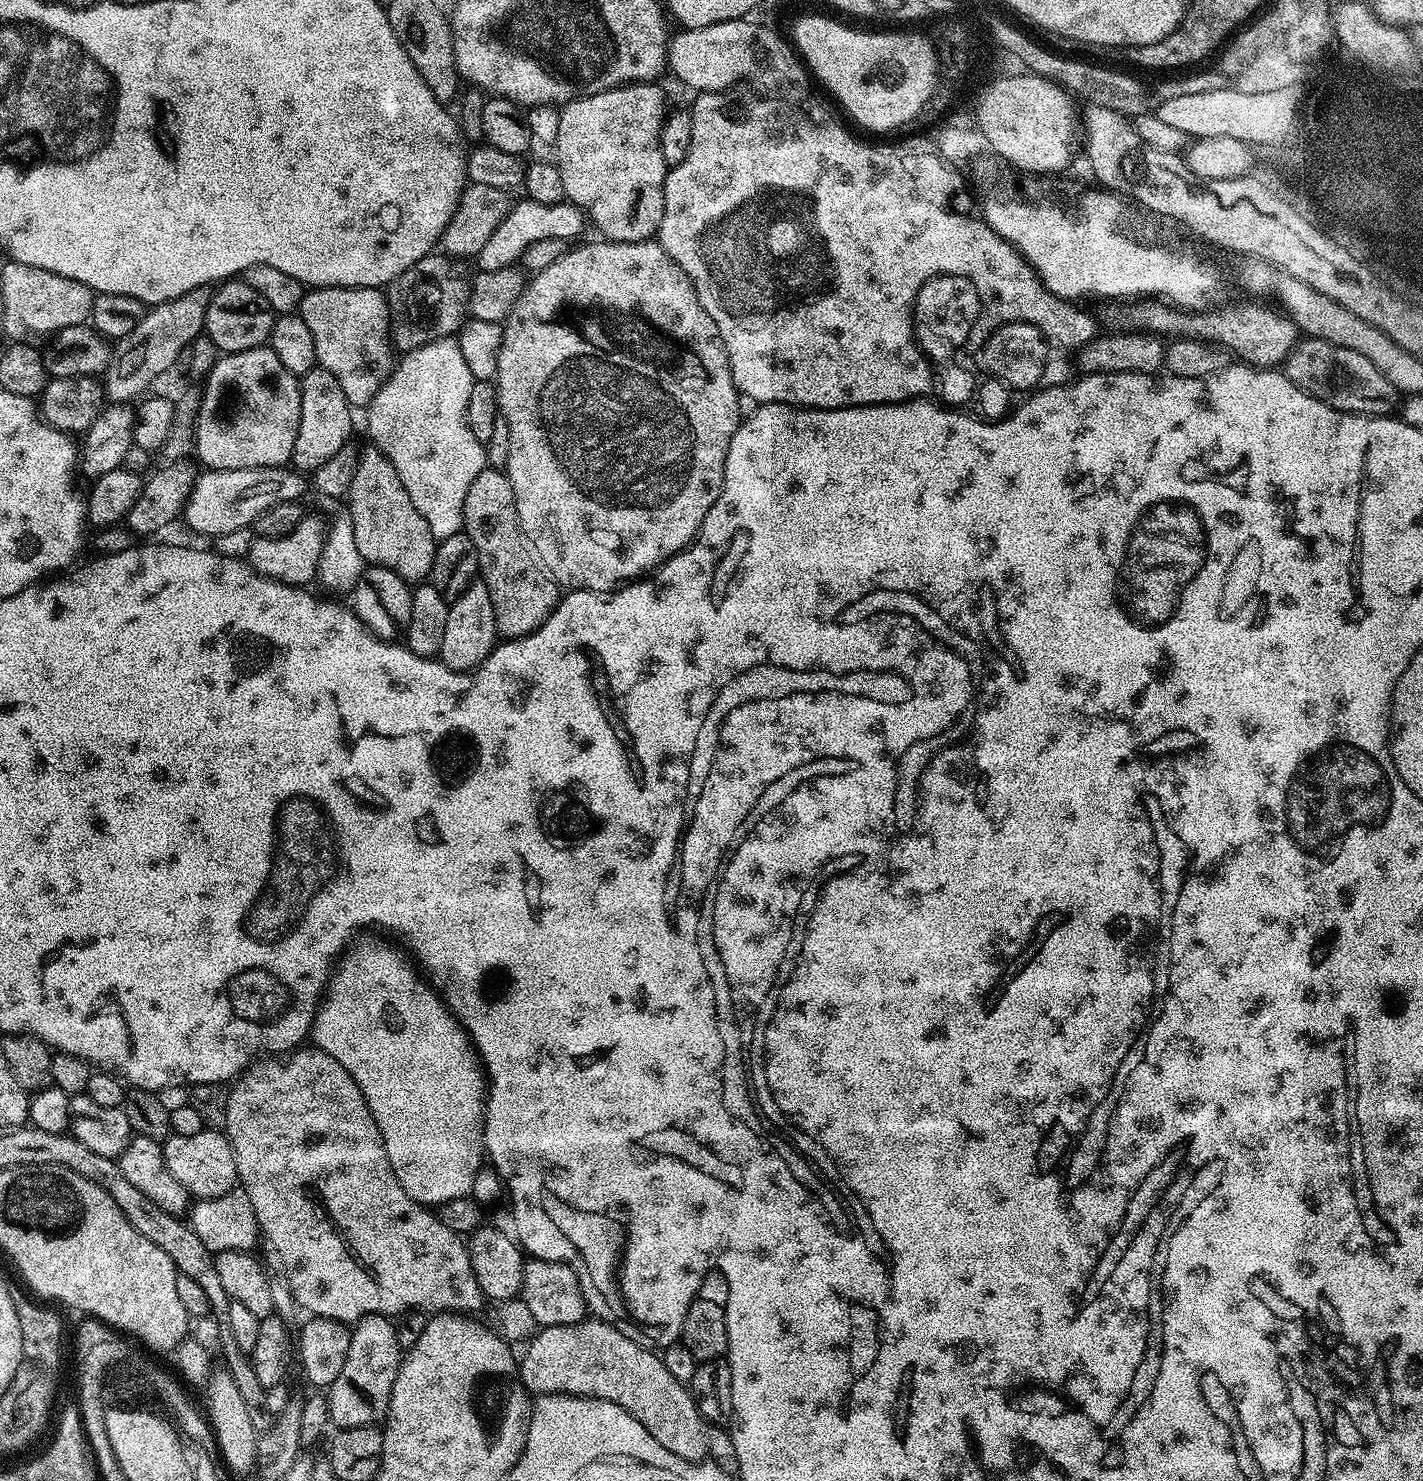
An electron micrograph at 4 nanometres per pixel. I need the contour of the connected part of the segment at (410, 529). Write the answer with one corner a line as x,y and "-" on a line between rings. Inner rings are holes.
375,446
363,449
358,470
354,470
354,478
346,493
347,500
350,506
348,515
354,523
354,542
357,543
358,552
367,565
390,569
409,582
424,582
431,577
438,542
430,534
430,526
426,526
426,518
418,514
410,494
406,493
402,478
398,478
398,470
394,470
394,466

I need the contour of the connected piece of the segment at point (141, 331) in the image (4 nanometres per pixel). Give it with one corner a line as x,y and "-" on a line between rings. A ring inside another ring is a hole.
208,286
195,288
170,302
149,307
145,311
148,313
145,316
143,313
129,327
127,334
115,341
112,361
108,363
108,371
102,376
109,401
135,401
141,394
149,391
147,388
151,380
156,380
163,372
177,367
180,352
192,345
197,336
204,332
206,310
212,301
212,293
213,289

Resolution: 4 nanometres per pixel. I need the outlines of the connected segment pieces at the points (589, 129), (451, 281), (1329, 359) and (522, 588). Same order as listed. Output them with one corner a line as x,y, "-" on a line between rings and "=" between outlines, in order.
659,83
623,84
602,94
571,100
559,109
558,138
554,163
562,174
562,190
567,203
586,213
587,219
600,231
599,235
613,242
651,240
660,231
664,209
664,178
668,165
662,158
660,131
664,126
664,92
=
449,254
423,256
410,270
402,273
390,285
390,307
392,310
392,342
401,353
412,352
435,340
455,337
469,315
468,303
472,293
472,276
463,259
=
1304,338
1297,343
1282,365
1285,378
1294,382
1303,392
1326,402
1339,412
1353,412
1355,416
1392,416
1401,403
1397,392
1372,362
1354,354
1354,350
1334,346
1325,340
=
485,467
474,478
464,503
463,531
474,542
474,550
478,550
479,579
483,580
486,590
490,590
490,603
494,605
494,618
496,619
497,637
504,640
517,640
537,632
550,618
557,604
562,599
562,589
556,579
548,573
546,566
542,566
542,558
538,558
538,550
528,548
530,538
524,540
520,536
520,529
516,528
518,510
514,502
514,490
510,486
507,473
501,469

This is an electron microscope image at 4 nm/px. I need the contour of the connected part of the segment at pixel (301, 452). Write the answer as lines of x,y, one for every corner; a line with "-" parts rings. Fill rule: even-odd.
319,366
311,368
305,376
299,377
299,382
302,414
290,464
301,474
312,474
318,466
322,466
322,462
326,462
326,458
334,458
334,454
338,454
338,450
342,450
342,446
353,439
354,408
349,404
346,394
342,394
342,386
338,386
338,378
334,378
330,370

